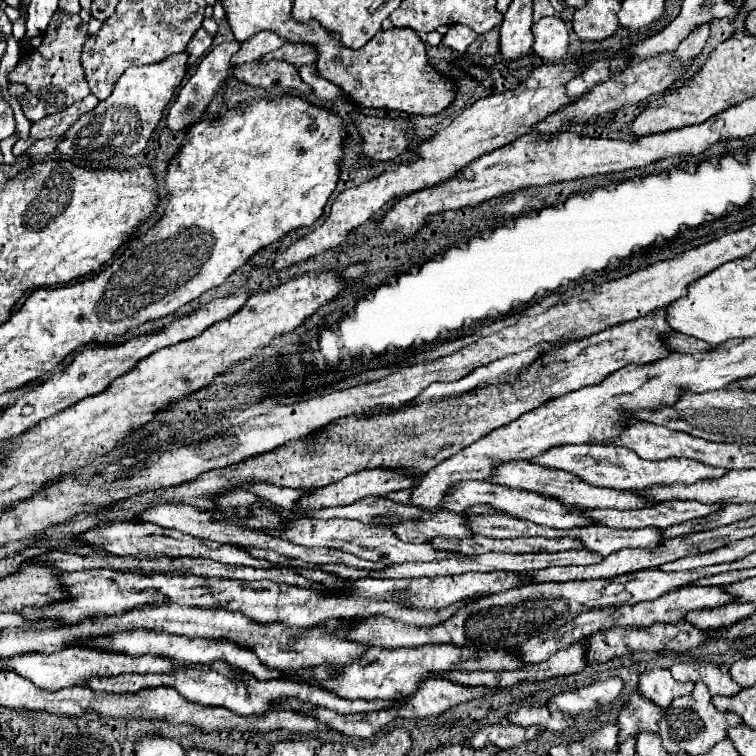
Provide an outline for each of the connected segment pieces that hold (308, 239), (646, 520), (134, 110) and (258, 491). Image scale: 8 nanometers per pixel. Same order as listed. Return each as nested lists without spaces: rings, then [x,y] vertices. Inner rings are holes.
[[[546,64],[546,66],[532,70],[532,76],[528,80],[524,80],[518,90],[508,90],[508,92],[494,94],[494,96],[474,102],[474,106],[466,108],[448,128],[444,128],[442,132],[424,140],[414,152],[416,160],[406,160],[406,162],[386,170],[384,174],[372,178],[370,182],[348,188],[342,194],[338,194],[324,224],[318,226],[316,230],[312,230],[310,234],[306,234],[304,238],[300,238],[298,242],[294,242],[288,250],[284,250],[274,260],[272,270],[278,272],[282,268],[288,268],[292,264],[304,262],[308,258],[324,254],[326,250],[336,248],[340,242],[346,240],[346,236],[354,228],[358,228],[360,224],[370,220],[390,200],[400,198],[400,196],[410,196],[422,188],[432,188],[432,186],[444,184],[446,180],[458,176],[458,172],[468,168],[480,156],[484,156],[484,154],[516,140],[518,136],[530,132],[534,122],[540,122],[550,112],[556,112],[558,108],[572,102],[572,98],[566,96],[564,84],[570,78],[574,78],[584,66],[586,64]]]
[[[668,500],[656,504],[654,508],[638,508],[638,510],[590,510],[590,516],[604,526],[610,528],[668,528],[674,524],[682,524],[686,520],[696,520],[710,516],[710,512],[718,512],[724,504],[702,504],[690,500]]]
[[[172,54],[162,62],[152,66],[132,66],[128,68],[114,86],[114,92],[98,102],[98,106],[86,114],[82,114],[64,134],[64,140],[58,144],[56,152],[70,160],[76,166],[88,166],[92,170],[124,170],[128,168],[128,160],[140,154],[154,128],[162,118],[162,110],[174,96],[174,90],[182,82],[186,74],[188,56]]]
[[[254,484],[250,488],[250,492],[254,492],[256,496],[270,500],[272,504],[292,510],[294,508],[294,500],[298,496],[302,496],[302,490],[294,490],[294,488],[278,488],[278,486],[268,486],[268,484]]]

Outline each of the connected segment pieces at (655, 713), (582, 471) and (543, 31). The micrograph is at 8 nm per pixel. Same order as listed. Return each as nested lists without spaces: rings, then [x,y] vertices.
[[[634,692],[626,704],[626,708],[618,716],[618,740],[624,742],[630,736],[638,736],[640,732],[658,732],[658,724],[662,720],[664,712],[656,704],[650,704],[650,700],[642,698],[638,692]]]
[[[570,444],[566,448],[554,448],[554,452],[544,452],[538,456],[536,464],[546,468],[566,470],[592,486],[610,486],[610,488],[652,488],[652,486],[672,486],[672,484],[694,484],[700,480],[716,480],[722,478],[728,470],[706,466],[698,460],[690,458],[666,458],[666,460],[642,460],[636,452],[622,446],[578,446]]]
[[[548,16],[532,26],[534,46],[532,50],[544,62],[560,62],[568,52],[568,30],[558,16]]]

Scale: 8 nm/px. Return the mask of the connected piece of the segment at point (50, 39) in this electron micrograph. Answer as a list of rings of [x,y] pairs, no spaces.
[[[54,14],[50,28],[44,32],[44,42],[40,48],[32,50],[30,56],[20,58],[18,66],[8,74],[10,82],[24,82],[28,86],[26,96],[22,98],[22,110],[30,122],[38,122],[48,114],[56,114],[72,106],[90,94],[86,84],[86,74],[82,66],[82,50],[86,42],[88,26],[80,16]]]

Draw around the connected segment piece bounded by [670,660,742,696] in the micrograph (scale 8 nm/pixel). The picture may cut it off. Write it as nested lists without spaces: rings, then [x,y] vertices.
[[[680,662],[670,668],[678,682],[696,680],[704,682],[712,696],[736,696],[742,688],[728,676],[728,666],[716,666],[712,662]]]

